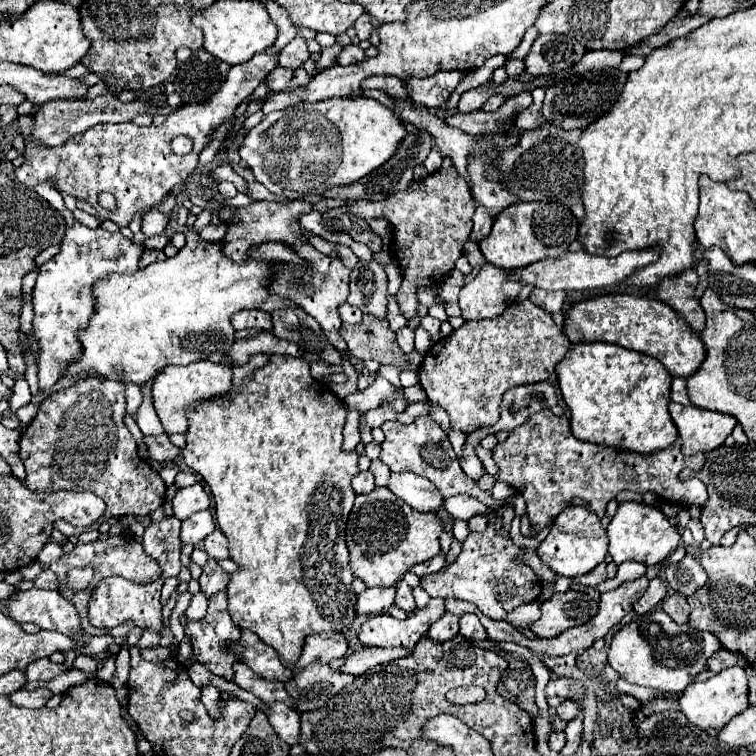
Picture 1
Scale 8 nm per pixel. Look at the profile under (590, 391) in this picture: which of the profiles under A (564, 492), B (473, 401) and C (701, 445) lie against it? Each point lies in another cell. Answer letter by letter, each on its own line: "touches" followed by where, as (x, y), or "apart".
A: touches (617, 447)
B: touches (560, 360)
C: touches (672, 420)

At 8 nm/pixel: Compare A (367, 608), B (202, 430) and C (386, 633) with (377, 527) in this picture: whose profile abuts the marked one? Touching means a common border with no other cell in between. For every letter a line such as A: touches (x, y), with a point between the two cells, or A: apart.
A: touches (381, 586)
B: touches (345, 538)
C: apart

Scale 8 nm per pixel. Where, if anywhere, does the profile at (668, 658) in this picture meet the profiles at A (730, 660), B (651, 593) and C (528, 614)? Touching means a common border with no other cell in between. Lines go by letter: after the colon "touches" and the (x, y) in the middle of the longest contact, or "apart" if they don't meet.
A: touches (706, 663)
B: touches (648, 612)
C: apart

